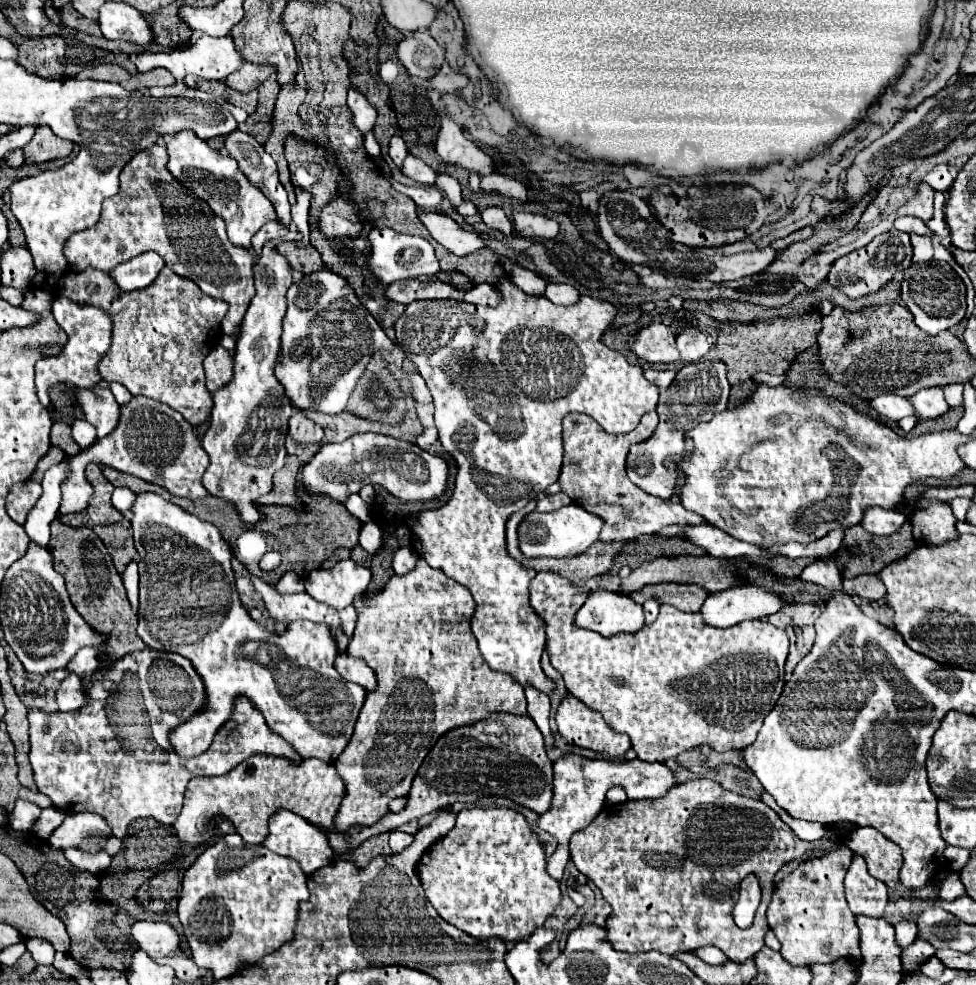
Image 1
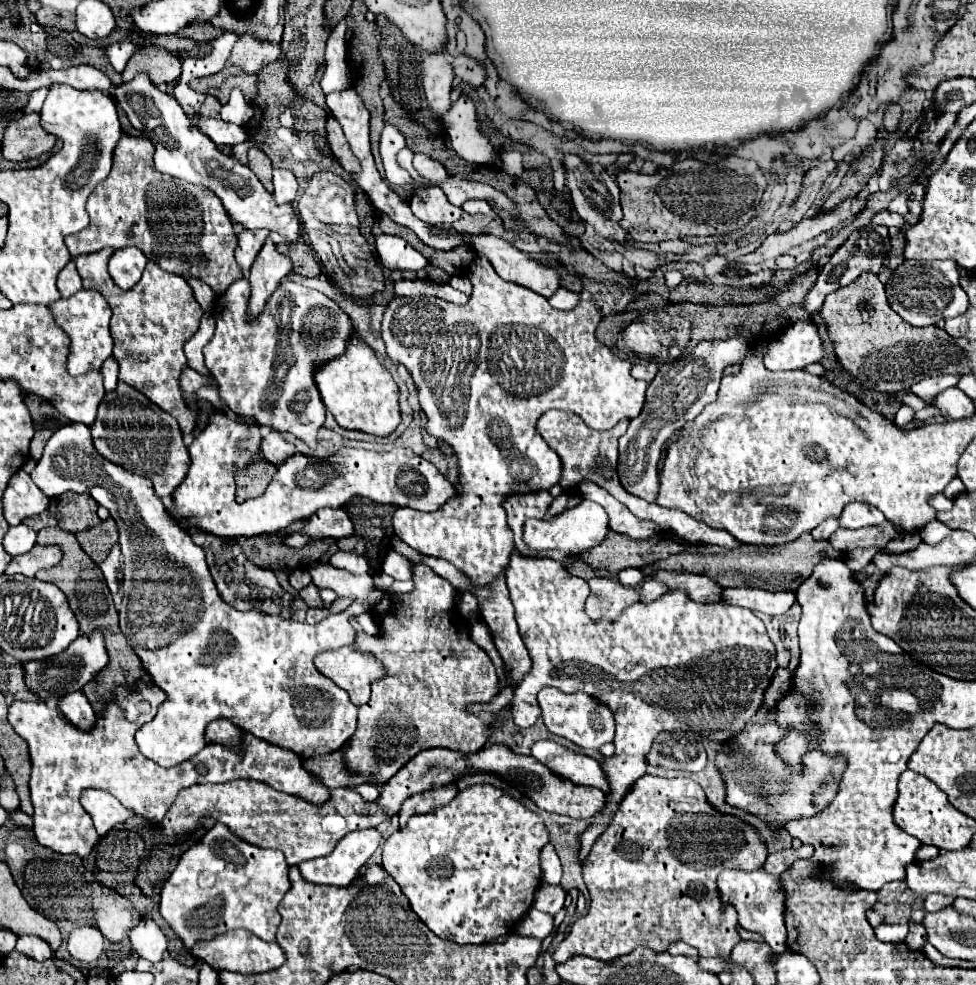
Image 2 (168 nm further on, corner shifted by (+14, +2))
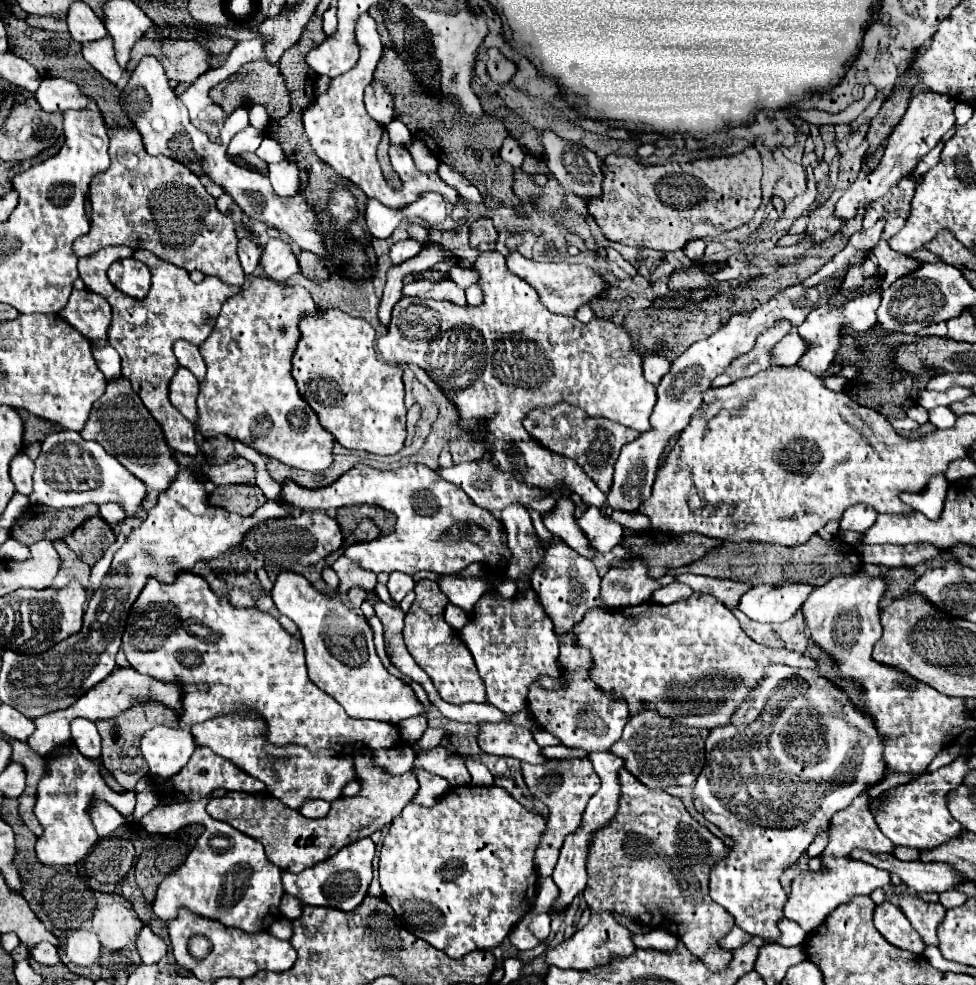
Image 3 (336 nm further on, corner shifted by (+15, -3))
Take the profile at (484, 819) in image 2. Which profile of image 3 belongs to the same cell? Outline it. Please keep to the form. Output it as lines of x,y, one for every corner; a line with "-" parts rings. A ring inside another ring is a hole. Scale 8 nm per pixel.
456,786
450,788
436,806
426,808
426,806
418,806
418,804
408,804
400,816
396,816
390,824
390,830
384,838
382,850
380,850
380,886
384,892
384,898
388,900
388,904
394,908
394,914
400,918
400,922
418,938
426,940
428,944
432,944
434,948
446,952
450,958
460,958
466,956
468,952
474,950
492,950
498,944
502,944
508,934
512,932
512,928
534,908
536,902
536,890
538,890
538,874
536,874
536,866
534,866
534,852
540,844
540,838
546,830
546,820
524,808
520,802
516,802
516,798
512,798
508,792
504,792
504,788
500,786

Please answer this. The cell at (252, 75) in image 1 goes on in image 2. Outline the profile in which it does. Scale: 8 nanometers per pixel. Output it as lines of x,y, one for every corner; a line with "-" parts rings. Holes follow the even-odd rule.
249,33
235,43
229,63
241,67
243,71
259,71
279,55
281,55
281,45
261,41

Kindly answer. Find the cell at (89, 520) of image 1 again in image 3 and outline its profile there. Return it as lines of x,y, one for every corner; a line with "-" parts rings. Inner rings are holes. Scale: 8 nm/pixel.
30,504
26,514
12,526
12,538
32,546
38,540
56,540
68,536
98,514
98,506
90,504
84,508
62,508
54,510
42,504

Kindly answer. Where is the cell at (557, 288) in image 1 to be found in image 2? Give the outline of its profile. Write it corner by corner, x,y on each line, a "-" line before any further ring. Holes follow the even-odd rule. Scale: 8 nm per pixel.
561,289
561,291
557,291
557,295
555,295
555,299
553,301
549,301
553,307
557,307
557,309
575,309
577,305
579,305
579,295
577,293
573,293
573,291
567,291
567,289

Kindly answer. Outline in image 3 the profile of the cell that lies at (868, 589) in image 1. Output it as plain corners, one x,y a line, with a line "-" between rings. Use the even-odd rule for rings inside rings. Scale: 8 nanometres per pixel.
902,566
902,568
890,568
884,576
888,588
884,592
884,598
896,598
904,592
908,592
912,588
912,584
916,582
916,574
912,572
912,568
908,566

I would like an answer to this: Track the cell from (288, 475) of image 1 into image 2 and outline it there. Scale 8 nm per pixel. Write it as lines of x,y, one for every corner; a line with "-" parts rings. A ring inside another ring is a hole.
251,463
245,469
235,473
235,483
237,483
237,501
243,503
251,497
261,497
267,489
267,485
271,483
273,475
275,475
277,467
273,467
271,463

